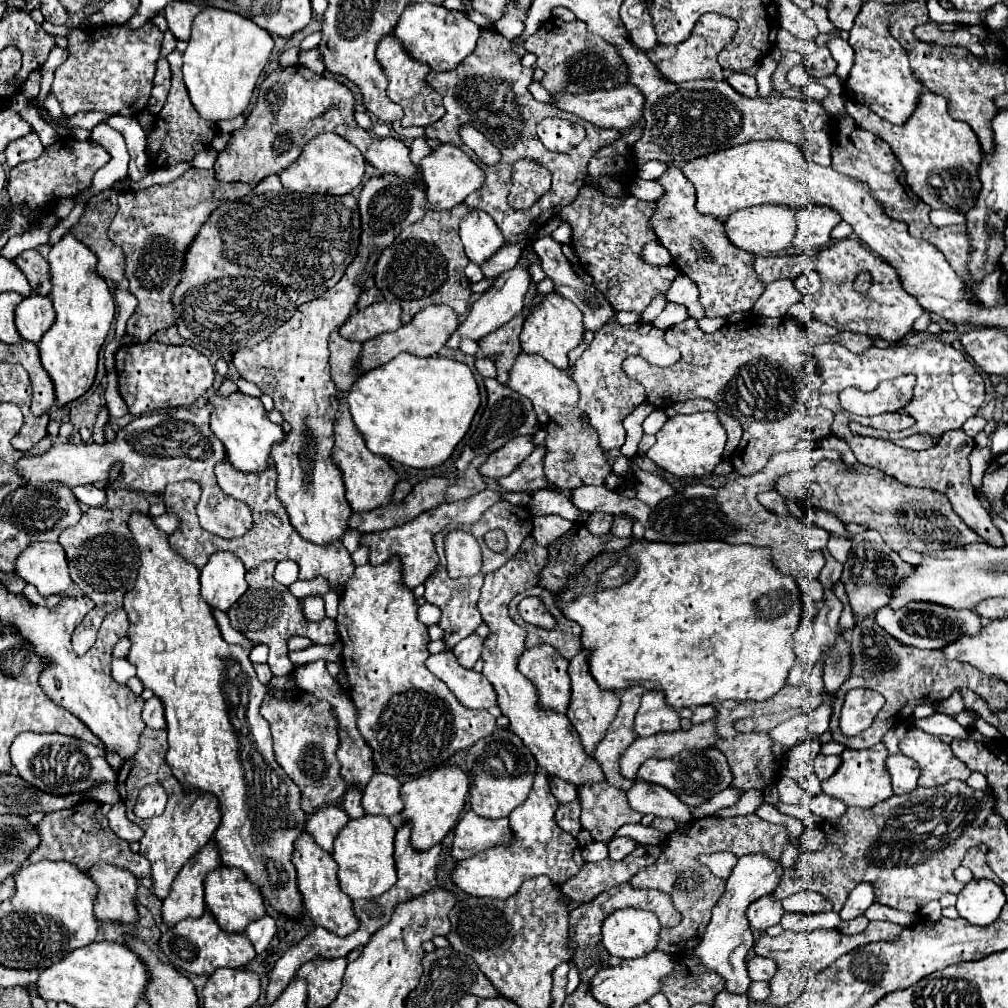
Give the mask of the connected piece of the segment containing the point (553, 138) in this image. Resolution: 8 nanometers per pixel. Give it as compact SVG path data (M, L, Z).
M551 117L537 125L537 135L547 149L566 153L585 138L586 132L580 124L571 123L559 117Z

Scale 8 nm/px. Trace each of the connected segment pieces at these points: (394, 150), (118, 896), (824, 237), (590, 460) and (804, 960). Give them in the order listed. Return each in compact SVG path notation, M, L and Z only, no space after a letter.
M293 65L269 73L259 87L257 103L251 109L245 125L231 133L225 151L217 155L213 167L215 175L221 183L259 183L267 175L281 173L287 165L291 165L291 161L299 157L303 145L317 133L331 131L353 143L363 153L365 161L371 163L381 175L391 173L405 181L419 183L417 167L409 159L409 149L401 139L373 139L355 123L353 105L343 103L341 107L331 109L335 101L353 101L353 93L335 79L311 73L303 65Z
M99 861L97 865L93 865L93 869L89 869L87 875L97 885L97 919L113 919L121 923L133 923L137 919L137 877L131 871Z
M817 205L799 209L795 219L797 219L797 233L791 245L801 251L815 251L819 247L825 247L829 243L831 229L841 221L841 217L831 209Z
M519 353L519 357L513 363L507 385L519 395L527 397L533 403L537 417L543 419L541 425L547 431L547 439L545 439L547 455L543 461L547 481L553 483L557 489L569 489L569 491L581 485L603 485L605 477L613 469L609 465L605 451L597 441L597 431L589 425L587 417L583 417L581 409L577 407L579 393L569 373L559 371L539 355Z
M873 921L873 923L869 923L869 927L863 933L851 935L851 937L843 935L837 929L811 929L811 931L799 931L799 933L783 931L777 937L761 935L761 939L753 945L753 953L769 957L777 963L777 973L773 975L773 981L769 981L771 997L767 999L767 1003L787 1005L787 1003L795 1001L803 993L807 979L813 977L815 973L819 973L821 969L825 969L827 965L831 965L841 955L849 953L857 945L865 945L871 941L893 941L899 937L901 931L903 931L901 925L895 925L889 921Z

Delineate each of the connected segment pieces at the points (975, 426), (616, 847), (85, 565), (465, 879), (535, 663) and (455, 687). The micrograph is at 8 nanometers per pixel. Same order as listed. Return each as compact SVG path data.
M971 417L969 421L965 421L965 425L961 427L969 437L975 437L979 431L983 431L983 427L987 425L987 421L983 417Z
M615 837L615 839L611 839L609 845L607 845L607 849L609 849L609 859L621 861L621 859L625 859L635 847L637 847L637 843L635 843L633 839L629 839L629 837Z
M117 469L109 473L109 481L105 483L107 493L107 505L103 507L89 507L81 513L81 521L69 529L65 529L59 537L61 547L65 549L67 561L69 561L69 575L73 583L95 601L95 607L85 615L83 623L75 627L73 631L73 649L77 653L87 653L89 647L97 639L97 629L103 623L105 615L119 609L123 605L123 597L127 591L133 589L137 579L137 569L141 565L139 561L139 549L137 543L131 537L131 531L127 527L127 519L131 511L149 513L149 503L143 495L129 491L129 489L115 489Z
M539 773L535 777L535 783L529 791L529 797L523 805L519 805L509 815L509 827L513 831L513 843L507 847L493 847L487 851L481 851L469 859L457 861L451 869L451 881L463 889L469 895L475 897L497 897L507 899L517 893L521 883L535 875L547 875L555 885L565 883L583 865L579 843L573 841L569 833L565 833L555 823L555 811L559 807L559 801L549 791L547 775Z
M551 645L525 649L517 659L517 669L537 687L539 703L559 713L565 713L571 701L567 665L569 661Z
M441 651L431 655L425 665L429 671L441 679L457 701L467 709L487 709L497 705L497 695L493 685L473 669L465 669L455 661L453 651Z

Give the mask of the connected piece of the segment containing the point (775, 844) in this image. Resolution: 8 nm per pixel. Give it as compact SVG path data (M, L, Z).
M755 813L751 815L743 815L743 817L731 817L731 819L719 819L719 817L703 817L703 819L695 819L689 825L689 835L671 835L669 845L665 845L665 853L657 859L655 865L641 869L633 879L631 885L635 887L643 887L643 889L659 889L665 891L673 897L673 905L675 909L681 913L681 923L677 925L677 933L667 933L659 939L657 949L661 949L663 953L677 953L679 949L683 949L685 943L691 937L695 939L705 931L709 917L711 917L711 909L717 903L717 899L721 897L721 893L725 891L725 881L723 879L715 879L705 867L695 863L695 857L699 853L715 853L717 851L730 851L733 855L741 857L741 855L749 855L749 853L767 853L771 859L779 861L781 851L785 847L787 841L787 827L783 825L773 825L763 821L761 817L757 817Z

